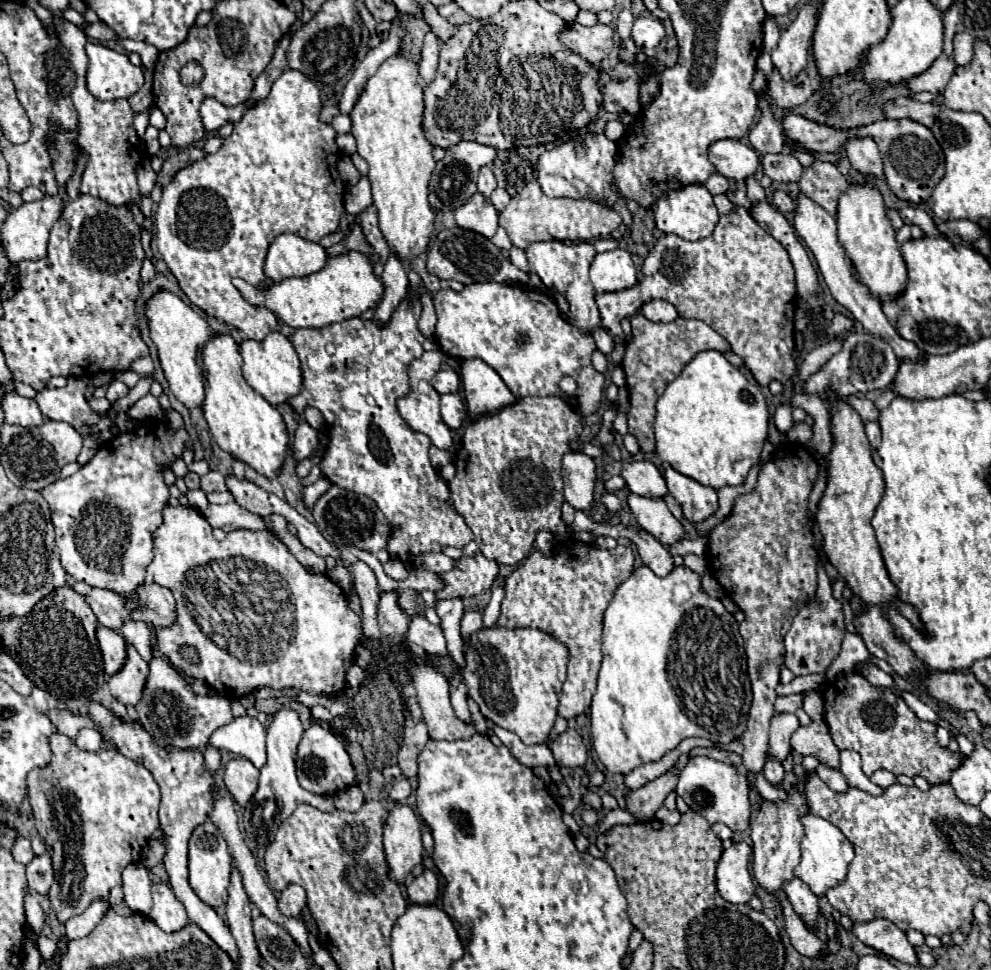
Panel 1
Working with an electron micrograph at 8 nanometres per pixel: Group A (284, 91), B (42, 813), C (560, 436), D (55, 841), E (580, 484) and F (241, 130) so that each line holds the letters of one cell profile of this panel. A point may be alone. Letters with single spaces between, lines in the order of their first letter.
A F
B D
C
E

